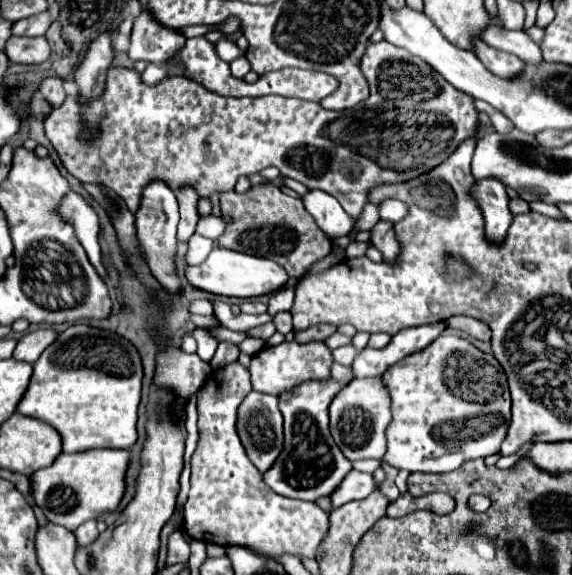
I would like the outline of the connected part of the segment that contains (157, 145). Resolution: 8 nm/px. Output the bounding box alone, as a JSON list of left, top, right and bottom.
[40,41,478,219]

